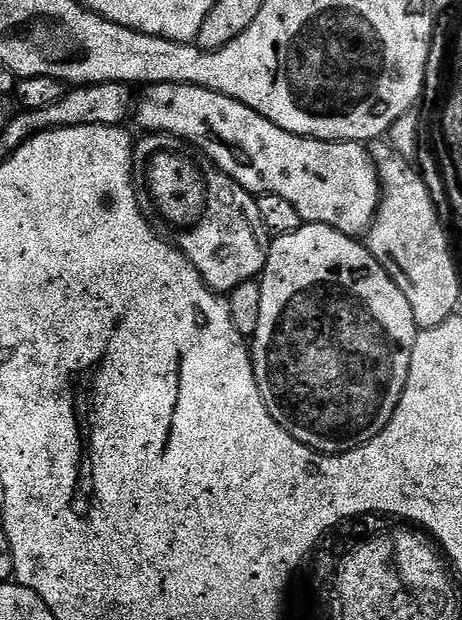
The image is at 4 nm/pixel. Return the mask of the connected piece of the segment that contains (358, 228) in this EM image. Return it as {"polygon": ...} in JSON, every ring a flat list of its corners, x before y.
{"polygon":[[148,84,142,89,143,92,134,97,133,100,133,120,136,120,147,134,158,134,161,136,174,136,175,139,183,141,184,144,202,152,219,171,224,172,229,178,233,178,242,186,246,192,264,196,265,194,277,194,285,198,285,202,293,202,297,209,297,214,301,214,303,221,309,224,320,224,329,226,346,236,362,237,367,229,375,221,375,212,379,208,379,176,375,173,375,165,371,162,368,149,359,142,336,142,333,140,312,140,309,136,298,136,292,132,281,130,273,122,269,122,261,114,257,114,249,106,229,98,225,94,217,94,208,88,193,86,192,84]]}

